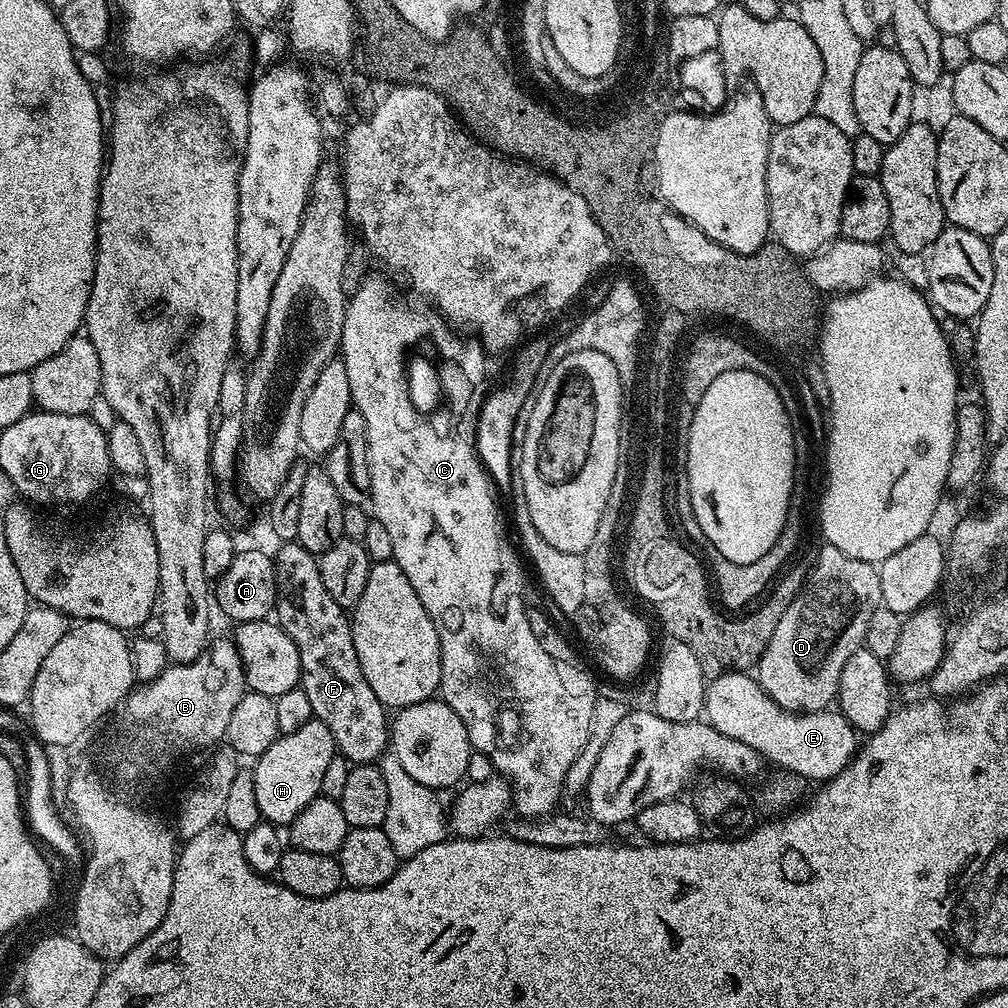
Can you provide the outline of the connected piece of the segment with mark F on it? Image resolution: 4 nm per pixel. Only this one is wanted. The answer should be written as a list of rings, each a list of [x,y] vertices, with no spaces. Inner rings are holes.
[[[284,542],[280,549],[274,552],[274,565],[276,567],[276,606],[275,619],[282,630],[290,634],[290,642],[298,646],[300,659],[299,687],[306,690],[306,699],[310,702],[313,717],[324,723],[326,730],[336,743],[336,751],[348,761],[349,765],[376,764],[390,744],[390,720],[382,702],[370,690],[370,682],[366,682],[366,674],[362,674],[362,666],[358,662],[358,654],[354,650],[352,625],[350,616],[345,609],[330,598],[326,586],[322,586],[320,566],[317,557],[307,552],[304,547],[295,542]]]

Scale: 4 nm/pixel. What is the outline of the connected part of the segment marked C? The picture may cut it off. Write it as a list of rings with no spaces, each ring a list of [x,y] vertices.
[[[372,276],[369,280],[362,281],[357,286],[356,293],[353,296],[351,293],[346,300],[339,355],[346,366],[346,378],[350,378],[353,409],[360,412],[362,418],[366,418],[368,469],[370,470],[370,490],[372,491],[370,512],[374,519],[382,522],[382,526],[386,526],[386,531],[390,534],[390,543],[394,545],[392,559],[404,571],[406,578],[410,578],[410,586],[414,586],[422,606],[426,606],[426,610],[438,630],[438,642],[440,643],[439,695],[444,703],[450,706],[450,710],[454,710],[454,714],[458,714],[458,718],[462,718],[473,749],[486,754],[486,758],[490,758],[493,769],[510,781],[512,785],[512,808],[514,812],[517,812],[515,815],[520,818],[543,818],[557,811],[558,806],[556,806],[556,803],[561,803],[562,800],[566,770],[570,770],[574,758],[578,758],[582,746],[586,746],[586,738],[590,738],[590,718],[594,718],[594,702],[598,695],[598,689],[596,689],[595,682],[582,669],[576,668],[575,663],[558,662],[554,658],[550,658],[550,654],[546,654],[546,650],[542,650],[542,646],[538,646],[538,638],[534,638],[534,634],[530,630],[528,612],[526,607],[524,608],[523,598],[520,597],[520,560],[516,557],[511,542],[508,541],[508,532],[504,529],[504,520],[500,517],[500,504],[496,501],[498,499],[496,486],[489,478],[484,463],[480,461],[480,455],[477,454],[474,444],[471,446],[466,446],[462,442],[452,442],[450,444],[450,442],[444,442],[444,434],[434,434],[432,436],[432,430],[441,427],[438,418],[434,418],[434,411],[430,413],[430,418],[428,418],[426,410],[420,408],[422,400],[414,398],[414,396],[420,394],[422,386],[412,384],[412,382],[436,382],[444,392],[444,380],[438,374],[438,368],[436,370],[434,370],[434,366],[428,368],[428,362],[426,362],[424,356],[414,356],[412,354],[412,344],[414,344],[418,328],[420,328],[420,334],[430,334],[430,328],[442,328],[442,322],[444,321],[444,317],[439,312],[428,306],[423,307],[411,308],[406,301],[399,300],[392,293],[391,286],[380,276]]]

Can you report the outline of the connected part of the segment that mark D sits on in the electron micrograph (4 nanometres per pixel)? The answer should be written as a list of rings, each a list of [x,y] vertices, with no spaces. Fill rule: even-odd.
[[[825,543],[810,564],[808,577],[800,592],[787,606],[787,615],[778,623],[774,636],[760,656],[758,663],[758,681],[766,694],[788,712],[810,713],[823,712],[828,704],[837,699],[838,682],[842,678],[842,666],[850,662],[850,654],[864,647],[866,626],[870,626],[870,618],[874,610],[882,607],[882,586],[877,565],[850,558],[850,554],[842,554],[834,545]]]

